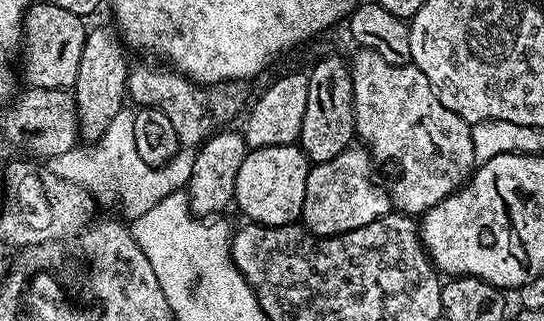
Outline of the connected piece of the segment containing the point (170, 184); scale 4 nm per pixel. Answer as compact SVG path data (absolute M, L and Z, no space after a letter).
M128 106L120 108L106 127L106 132L95 143L89 143L84 146L86 148L83 146L71 148L66 154L49 156L46 160L50 174L58 174L58 178L66 178L66 182L74 182L87 189L101 205L108 204L111 200L120 204L119 215L128 222L146 214L146 210L150 210L151 207L158 206L162 198L168 198L175 192L184 192L194 174L196 157L196 148L181 147L176 156L170 158L170 162L157 168L149 166L138 155L134 143L136 112L130 108Z

